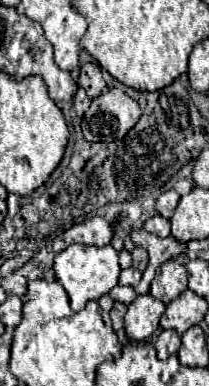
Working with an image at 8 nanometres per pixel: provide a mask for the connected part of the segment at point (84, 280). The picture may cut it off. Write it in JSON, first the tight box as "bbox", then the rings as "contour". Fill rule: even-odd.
{"bbox":[54,244,120,312],"contour":[[[72,244],[66,250],[62,250],[60,254],[56,254],[54,272],[56,272],[56,280],[64,286],[66,294],[70,298],[72,310],[78,312],[86,306],[88,300],[98,300],[100,296],[108,294],[116,286],[118,274],[120,274],[118,252],[110,244],[102,246],[102,248],[94,248],[94,246],[86,246],[86,244]]]}

